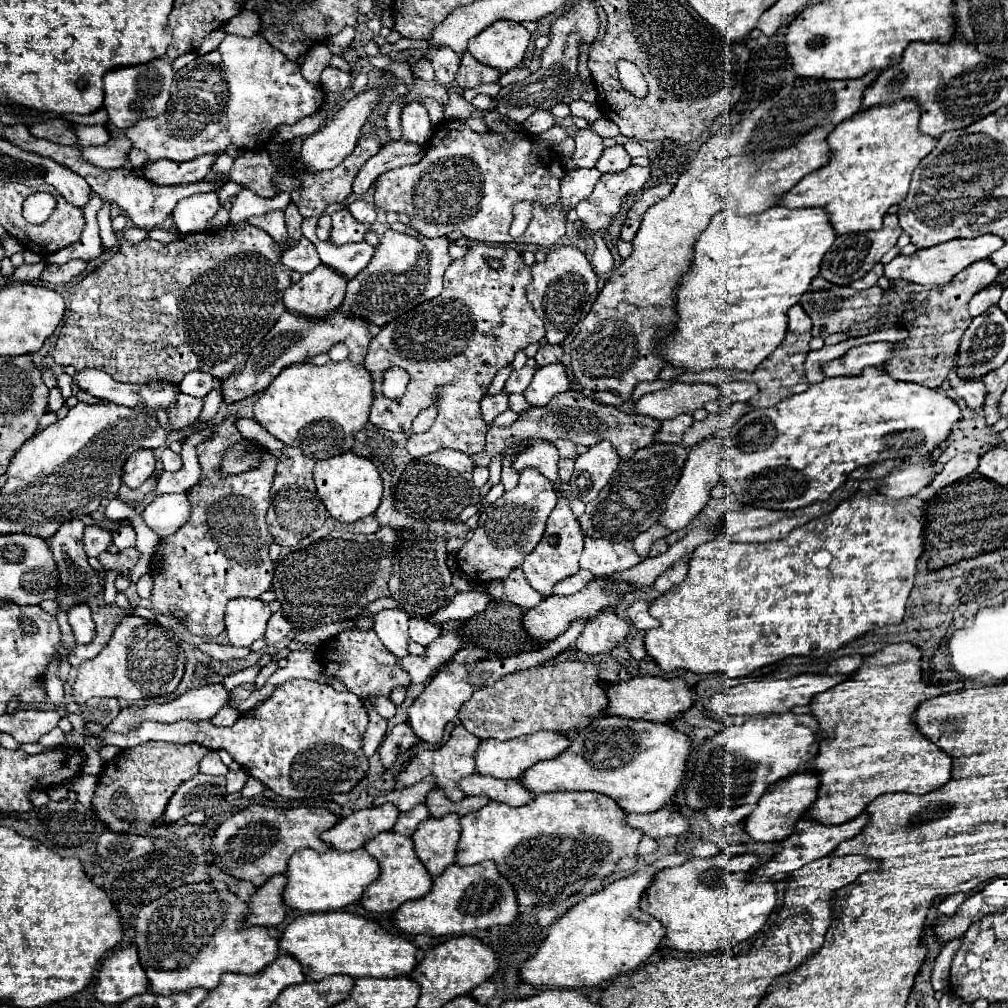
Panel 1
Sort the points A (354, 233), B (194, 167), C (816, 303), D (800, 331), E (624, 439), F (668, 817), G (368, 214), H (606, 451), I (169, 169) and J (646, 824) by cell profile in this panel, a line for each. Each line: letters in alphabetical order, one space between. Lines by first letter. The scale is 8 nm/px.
A
B I
C
D
E
F J
G
H

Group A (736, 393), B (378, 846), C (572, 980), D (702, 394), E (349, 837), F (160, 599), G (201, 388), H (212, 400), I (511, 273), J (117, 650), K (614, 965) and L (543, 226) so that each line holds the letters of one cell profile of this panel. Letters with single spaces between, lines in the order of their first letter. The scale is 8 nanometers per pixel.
A
B
C K
D
E
F
G
H
I
J
L

